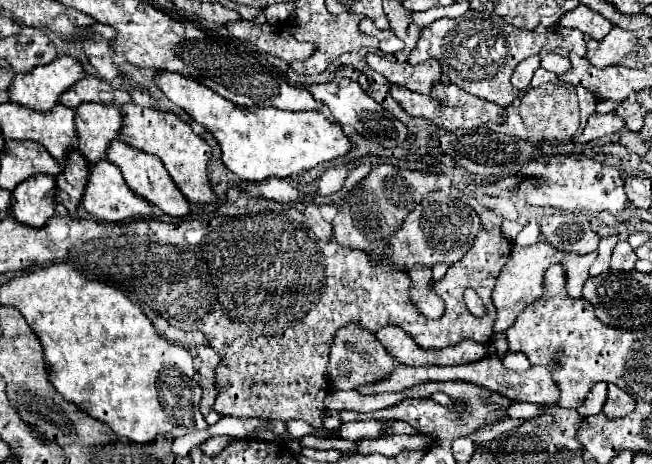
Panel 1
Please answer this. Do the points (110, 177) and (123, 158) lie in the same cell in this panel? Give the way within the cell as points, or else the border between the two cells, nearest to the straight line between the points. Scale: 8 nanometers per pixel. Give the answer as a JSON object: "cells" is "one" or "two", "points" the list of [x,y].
{"cells":"two","points":[[105,159],[119,168],[127,187],[135,195],[141,196],[147,203],[153,205]]}

